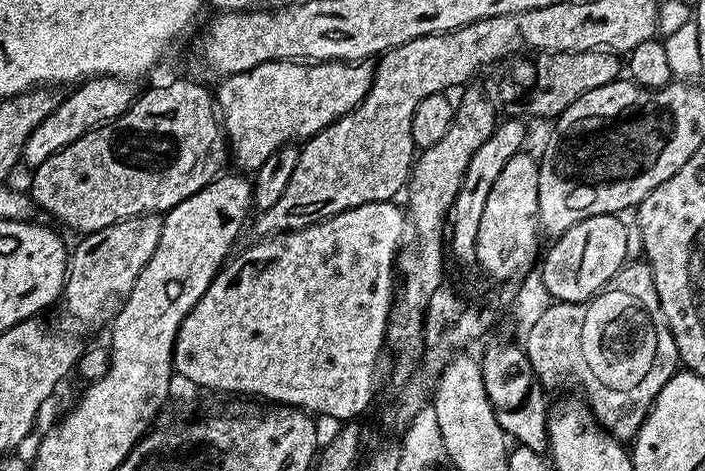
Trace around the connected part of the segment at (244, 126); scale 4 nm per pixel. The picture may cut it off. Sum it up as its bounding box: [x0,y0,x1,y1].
[218,60,373,170]

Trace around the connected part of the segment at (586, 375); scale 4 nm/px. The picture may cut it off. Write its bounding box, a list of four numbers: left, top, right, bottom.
[522,295,657,442]

